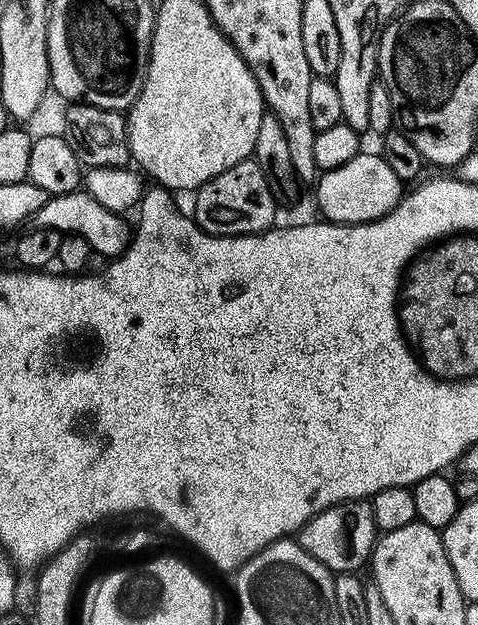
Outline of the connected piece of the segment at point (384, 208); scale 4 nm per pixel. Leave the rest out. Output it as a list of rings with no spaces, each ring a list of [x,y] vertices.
[[[362,151],[350,163],[342,167],[325,169],[315,182],[315,204],[325,213],[329,222],[338,225],[361,225],[367,221],[376,221],[400,202],[402,182],[387,165],[383,156]]]

